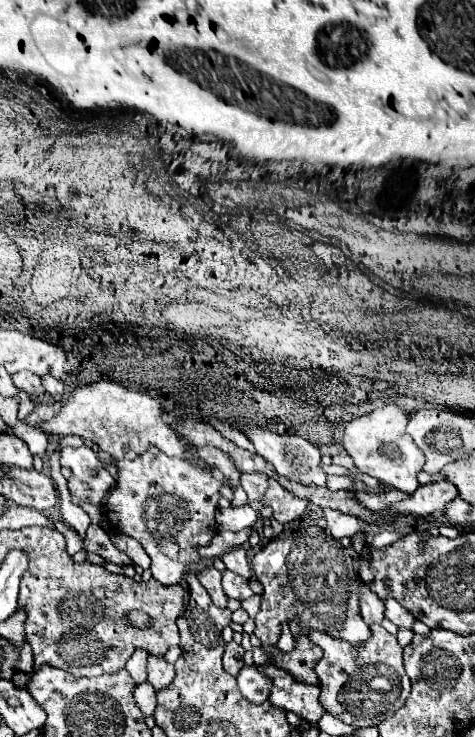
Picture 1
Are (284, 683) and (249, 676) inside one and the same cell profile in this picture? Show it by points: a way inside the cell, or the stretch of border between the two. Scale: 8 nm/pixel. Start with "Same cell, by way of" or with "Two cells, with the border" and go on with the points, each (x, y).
Two cells, with the border (257, 666), (257, 669), (261, 673), (263, 673), (265, 677), (269, 677), (270, 682), (272, 682), (273, 684), (273, 688), (270, 690), (267, 701)

